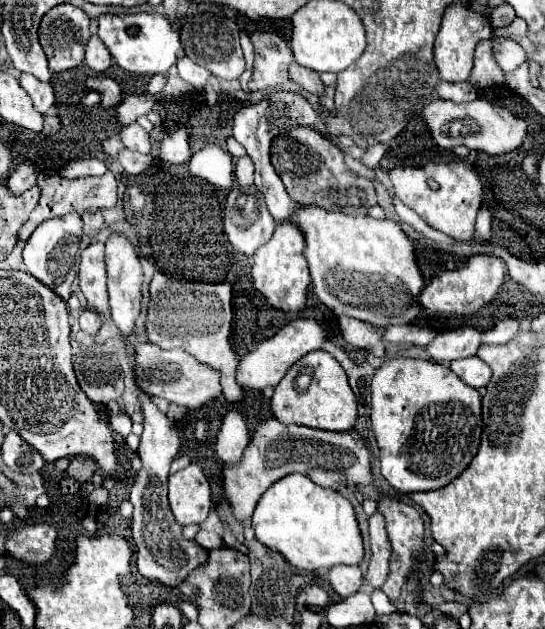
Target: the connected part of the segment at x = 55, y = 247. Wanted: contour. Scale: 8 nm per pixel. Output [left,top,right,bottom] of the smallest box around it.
[24,210,84,300]

